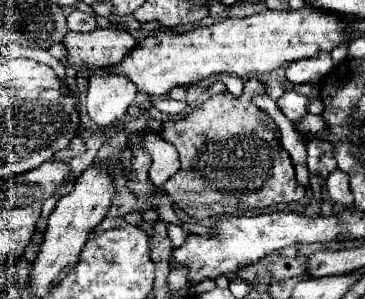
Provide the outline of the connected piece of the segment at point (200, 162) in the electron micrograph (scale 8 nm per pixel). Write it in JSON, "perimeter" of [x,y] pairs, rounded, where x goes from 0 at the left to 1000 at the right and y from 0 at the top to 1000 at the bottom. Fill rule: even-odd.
{"perimeter":[[[682,261],[660,321],[600,308],[501,401],[452,408],[441,455],[479,482],[496,562],[447,629],[523,729],[704,722],[742,709],[759,682],[836,662],[841,635],[808,609],[808,562],[770,488],[753,408],[693,348],[693,328],[721,314],[732,314],[726,281]]]}

